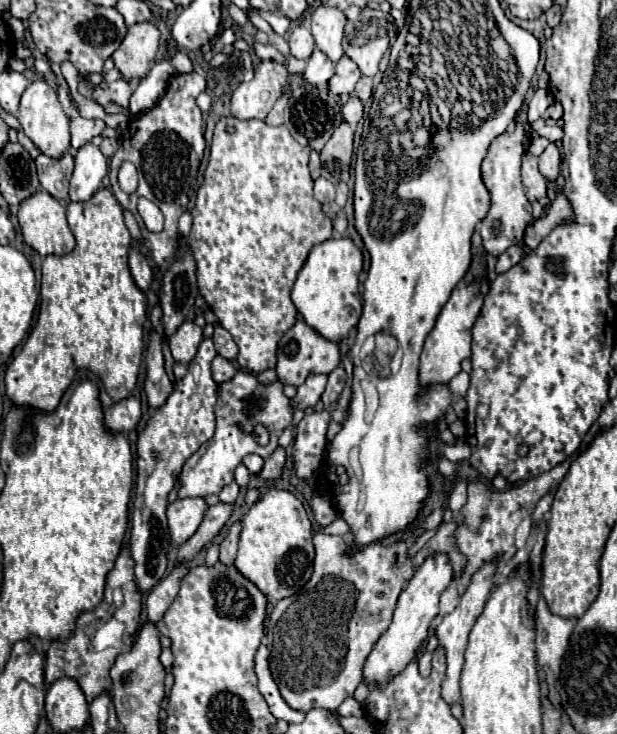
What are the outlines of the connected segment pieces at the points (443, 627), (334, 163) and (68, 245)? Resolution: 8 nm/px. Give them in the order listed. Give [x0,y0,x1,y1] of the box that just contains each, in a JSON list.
[[436,562,496,704],[320,122,354,184],[18,190,76,256]]

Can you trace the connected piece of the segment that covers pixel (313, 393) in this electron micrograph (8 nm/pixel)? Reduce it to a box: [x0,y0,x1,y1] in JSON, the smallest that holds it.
[290,374,328,410]

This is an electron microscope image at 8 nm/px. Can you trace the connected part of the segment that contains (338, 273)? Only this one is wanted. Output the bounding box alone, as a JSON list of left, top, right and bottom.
[292,238,362,340]

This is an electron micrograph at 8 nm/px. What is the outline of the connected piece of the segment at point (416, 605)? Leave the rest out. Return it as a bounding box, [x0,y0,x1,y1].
[364,554,452,686]

